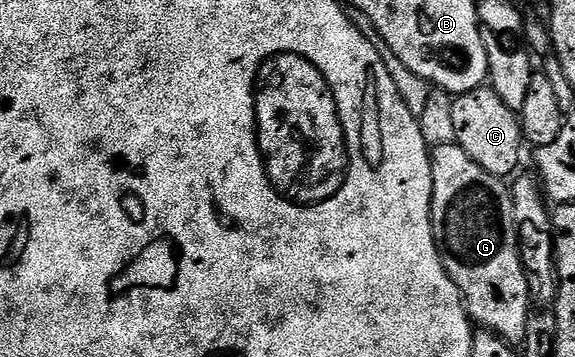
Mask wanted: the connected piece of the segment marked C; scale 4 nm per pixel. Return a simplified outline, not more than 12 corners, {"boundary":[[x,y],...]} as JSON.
{"boundary":[[493,88],[456,97],[456,144],[487,175],[509,178],[521,118]]}

